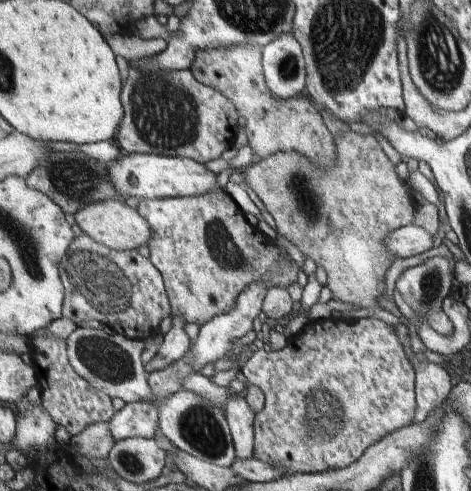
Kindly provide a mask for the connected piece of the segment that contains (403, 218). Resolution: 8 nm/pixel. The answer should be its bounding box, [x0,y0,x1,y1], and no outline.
[240,130,414,308]

